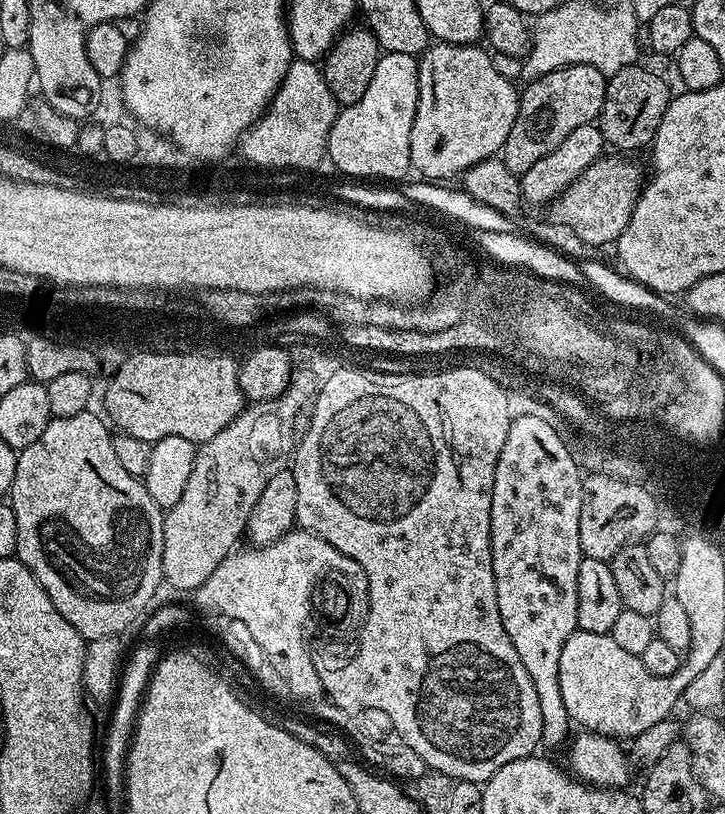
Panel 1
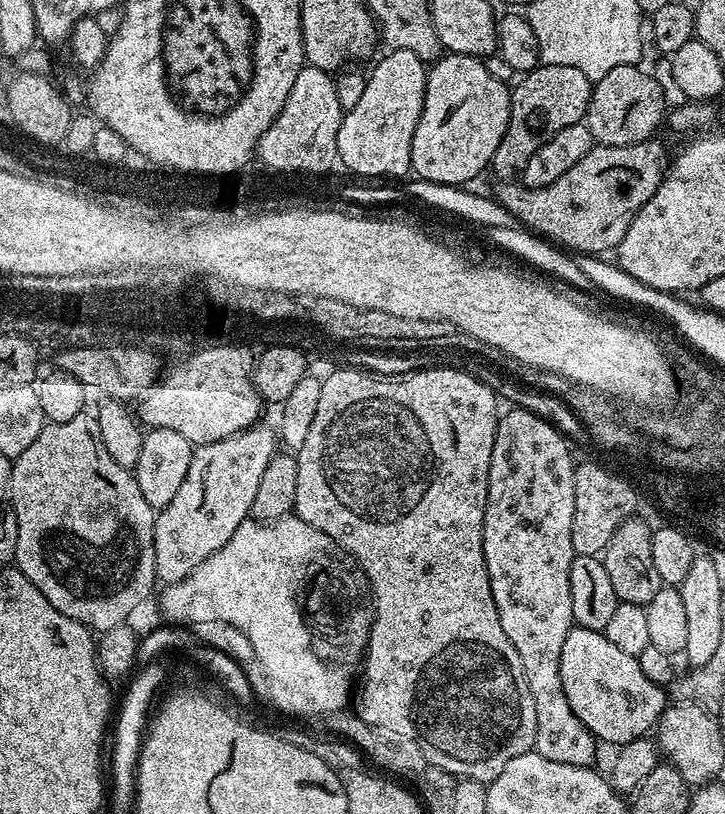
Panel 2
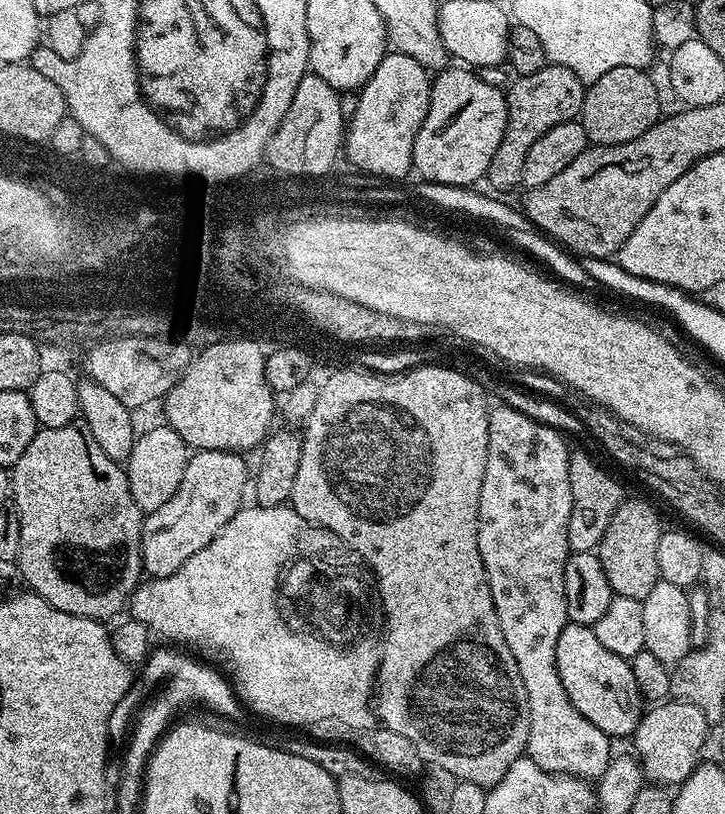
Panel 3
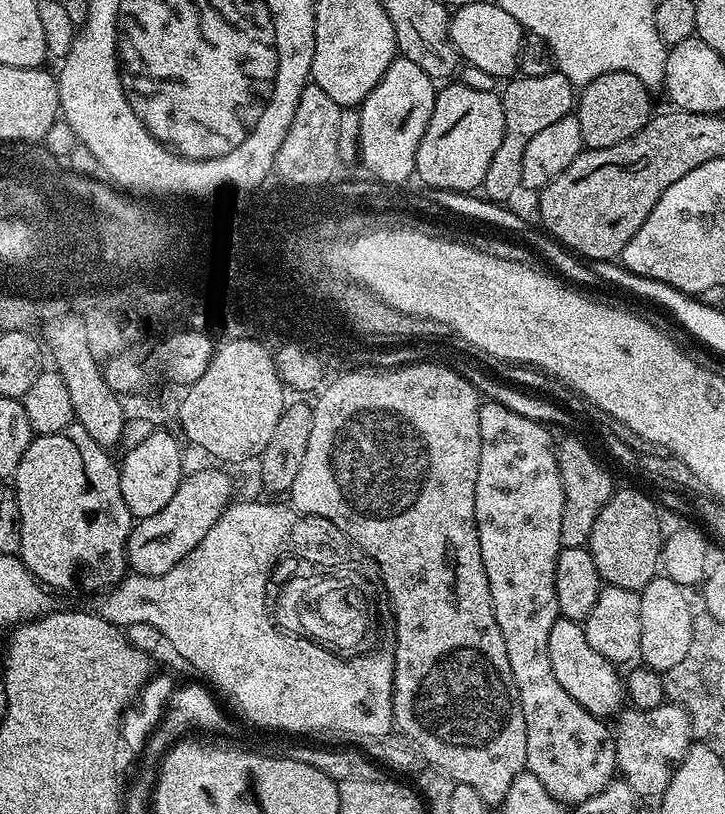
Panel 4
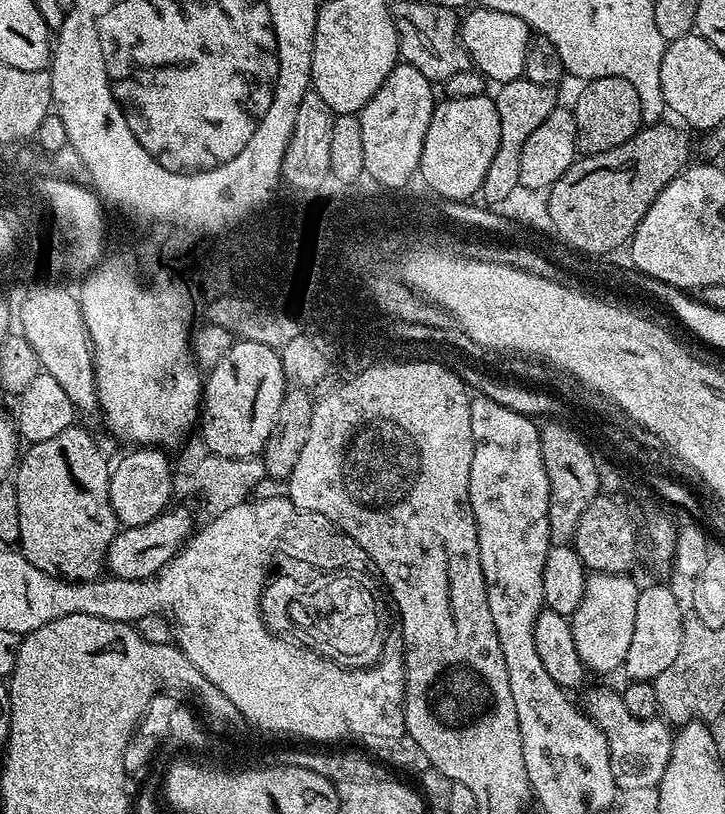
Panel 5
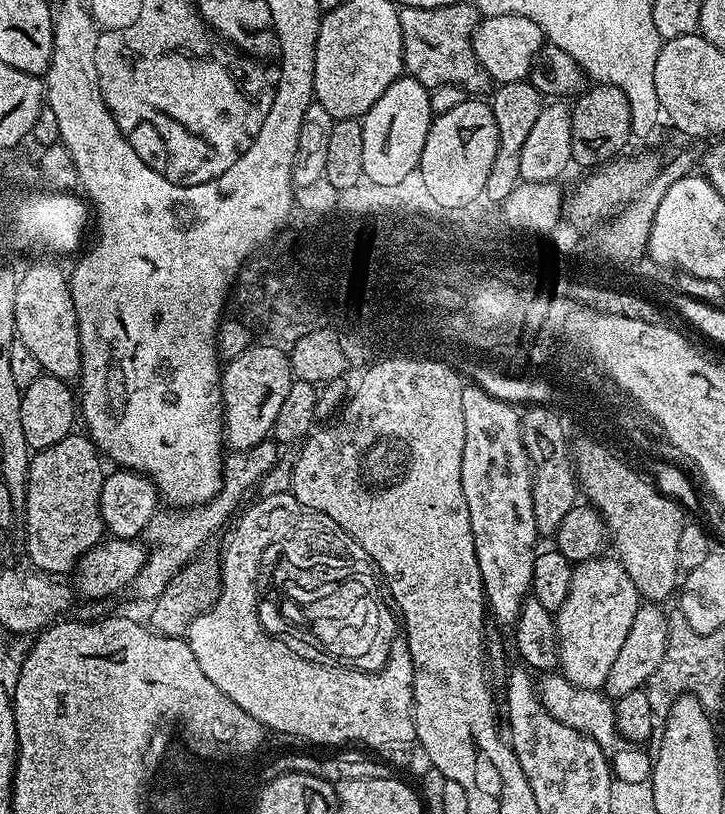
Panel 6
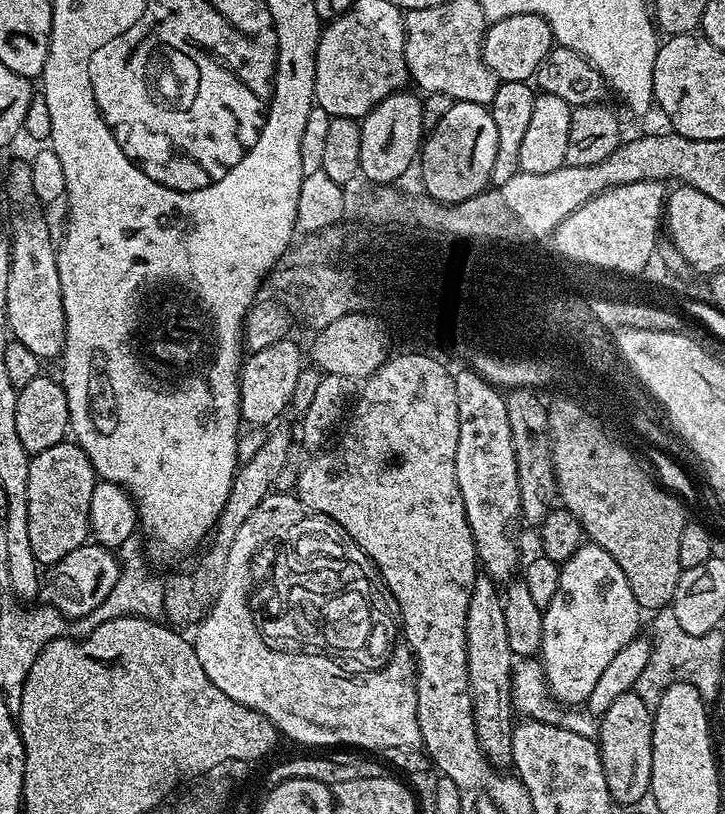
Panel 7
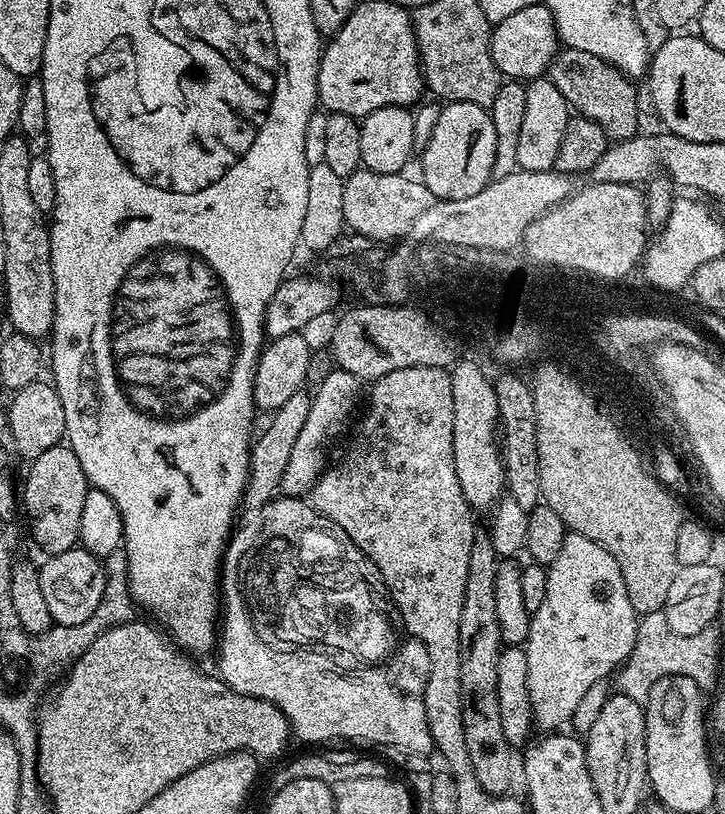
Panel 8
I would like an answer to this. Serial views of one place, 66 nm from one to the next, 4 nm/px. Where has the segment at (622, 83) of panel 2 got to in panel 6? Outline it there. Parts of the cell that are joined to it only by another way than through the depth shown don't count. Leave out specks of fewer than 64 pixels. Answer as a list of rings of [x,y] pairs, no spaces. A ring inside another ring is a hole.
[[[593,83],[589,92],[581,91],[575,97],[576,104],[572,109],[572,164],[581,164],[584,170],[599,168],[607,160],[615,160],[625,151],[624,148],[632,136],[632,119],[630,118],[630,102],[626,102],[626,94],[618,90],[618,86]]]

